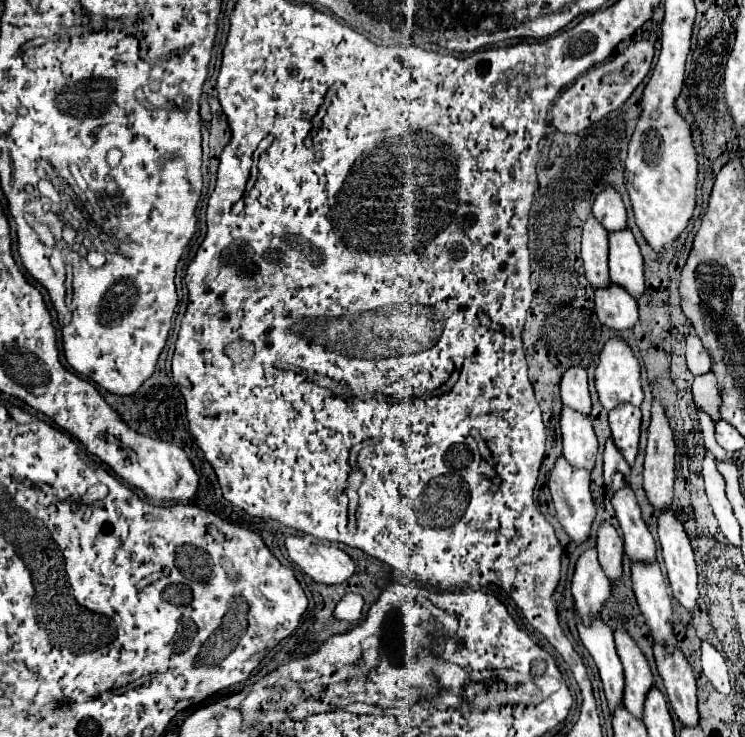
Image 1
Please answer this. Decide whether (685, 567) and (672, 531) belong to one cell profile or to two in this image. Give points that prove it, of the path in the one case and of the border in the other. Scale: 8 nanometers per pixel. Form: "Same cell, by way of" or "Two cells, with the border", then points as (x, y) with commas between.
Same cell, by way of (677, 557)

